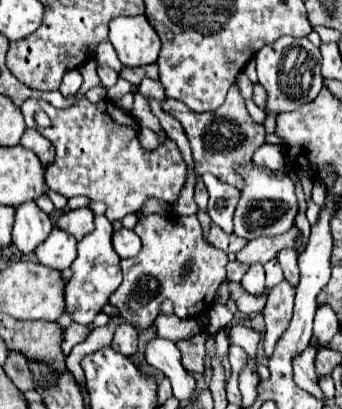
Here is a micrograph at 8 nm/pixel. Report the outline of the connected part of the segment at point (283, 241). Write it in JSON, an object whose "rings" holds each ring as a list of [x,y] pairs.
{"rings":[[[291,228],[287,234],[273,236],[273,238],[255,238],[245,244],[243,250],[237,252],[237,260],[243,264],[267,264],[271,258],[277,256],[283,248],[293,248],[297,228]]]}

